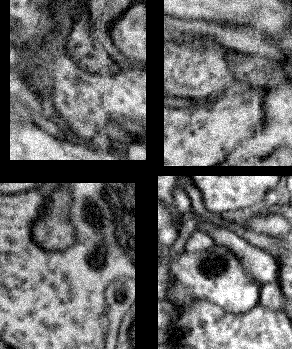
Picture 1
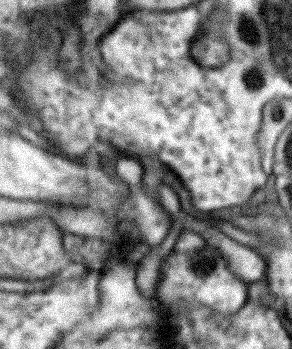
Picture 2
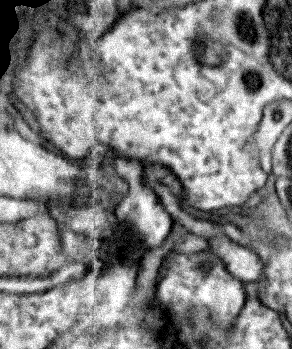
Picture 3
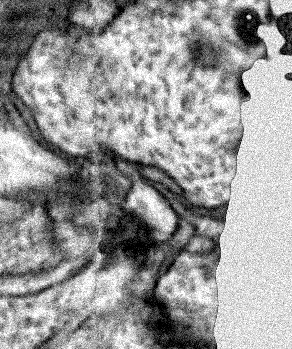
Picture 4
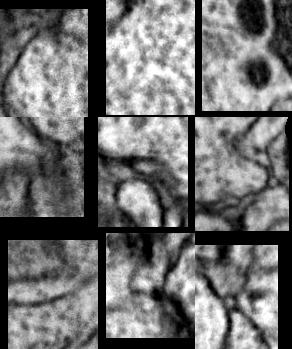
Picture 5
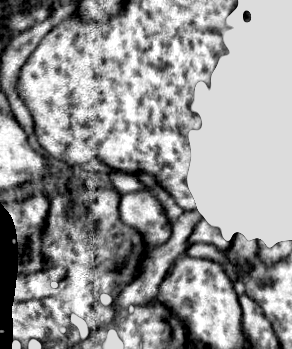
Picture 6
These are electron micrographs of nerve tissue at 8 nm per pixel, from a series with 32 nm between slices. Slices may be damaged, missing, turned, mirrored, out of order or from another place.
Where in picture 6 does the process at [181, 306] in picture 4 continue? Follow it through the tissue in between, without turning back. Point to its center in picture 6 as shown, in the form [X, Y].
[209, 307]

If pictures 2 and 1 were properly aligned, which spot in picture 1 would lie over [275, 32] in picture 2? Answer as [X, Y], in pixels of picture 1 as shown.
[118, 214]

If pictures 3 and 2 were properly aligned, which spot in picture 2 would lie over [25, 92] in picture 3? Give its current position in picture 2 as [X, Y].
[25, 92]

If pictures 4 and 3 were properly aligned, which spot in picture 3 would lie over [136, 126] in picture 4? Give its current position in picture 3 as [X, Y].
[143, 123]

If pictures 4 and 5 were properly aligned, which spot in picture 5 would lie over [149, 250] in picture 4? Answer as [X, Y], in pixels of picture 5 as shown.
[153, 245]

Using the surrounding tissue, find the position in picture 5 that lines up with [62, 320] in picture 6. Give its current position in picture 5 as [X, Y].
[72, 320]

